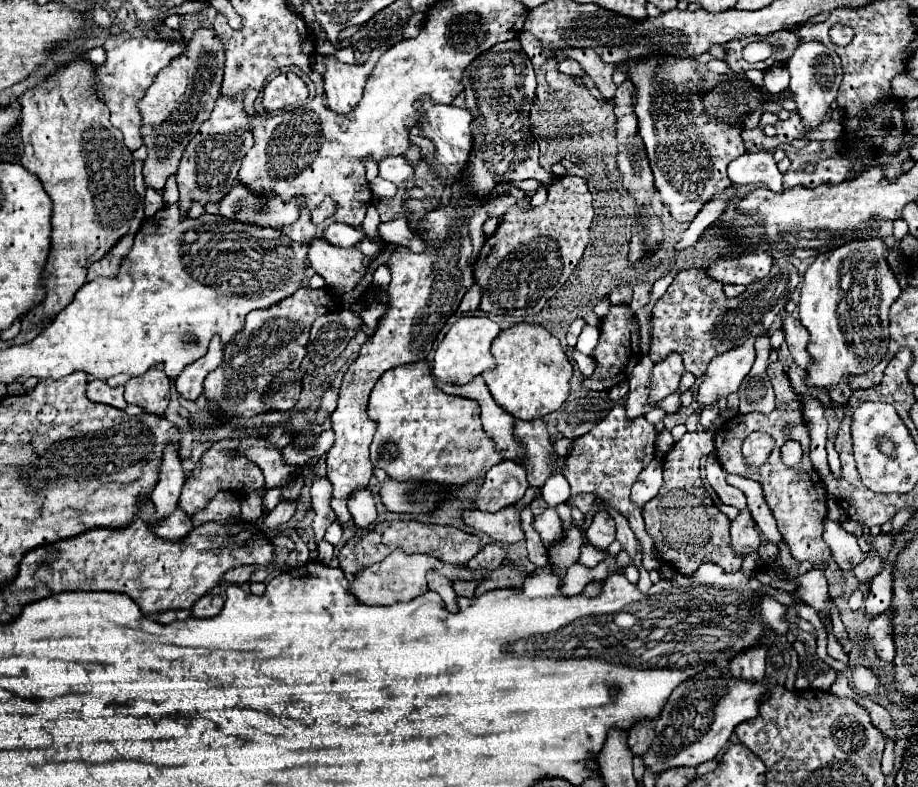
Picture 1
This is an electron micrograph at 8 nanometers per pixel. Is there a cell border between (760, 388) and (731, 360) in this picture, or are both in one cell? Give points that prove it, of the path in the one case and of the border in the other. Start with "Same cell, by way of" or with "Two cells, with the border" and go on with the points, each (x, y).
Two cells, with the border (737, 393), (739, 386), (742, 384), (744, 377), (750, 372), (756, 358), (755, 338)

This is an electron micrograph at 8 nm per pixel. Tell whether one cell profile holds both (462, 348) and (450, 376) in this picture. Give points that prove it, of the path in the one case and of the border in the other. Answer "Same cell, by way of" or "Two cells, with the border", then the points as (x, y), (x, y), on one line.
Same cell, by way of (462, 364)

